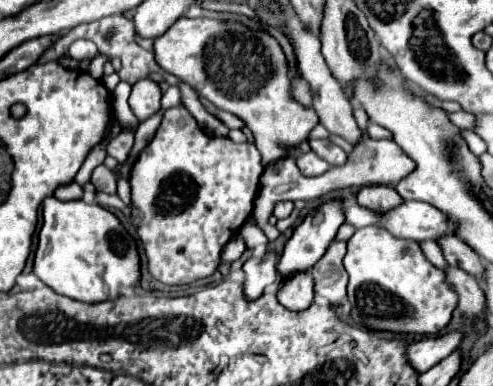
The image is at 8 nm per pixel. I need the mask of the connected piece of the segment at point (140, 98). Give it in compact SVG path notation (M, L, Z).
M144 78L132 86L130 108L136 114L136 118L142 122L160 110L160 98L162 98L162 92L158 84L150 78Z

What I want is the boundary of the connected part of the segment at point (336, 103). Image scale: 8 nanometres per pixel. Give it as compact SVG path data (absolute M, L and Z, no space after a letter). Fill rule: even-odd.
M288 24L286 34L288 34L290 42L294 44L294 52L296 52L296 56L298 56L300 74L310 82L310 88L312 88L312 94L314 94L312 106L314 106L314 110L318 112L320 122L326 126L326 130L328 130L330 134L342 136L342 138L348 140L352 146L360 144L362 138L364 138L364 134L362 134L362 130L358 128L358 124L356 124L356 120L354 120L354 116L352 116L352 104L350 104L350 100L346 98L346 94L344 94L340 82L332 76L332 72L328 70L328 66L326 66L326 62L324 62L324 58L322 58L322 54L320 54L320 38L314 36L314 34L310 34L310 32L306 32L306 30L302 28L302 24Z

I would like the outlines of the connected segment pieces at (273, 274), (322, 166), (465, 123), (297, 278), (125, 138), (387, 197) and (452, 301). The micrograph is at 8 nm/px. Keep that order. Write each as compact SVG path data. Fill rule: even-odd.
M266 252L262 258L250 258L242 266L246 280L244 280L244 296L246 300L256 300L262 296L264 288L278 282L278 270L276 270L276 254Z
M312 150L306 152L306 154L302 154L296 160L296 164L298 164L298 168L300 168L300 172L304 176L320 176L322 172L326 172L330 168L330 164L326 164L324 160L320 160Z
M464 110L450 114L450 120L454 120L454 124L458 124L458 126L464 128L464 130L474 130L474 124L476 124L474 114L468 114L468 112L464 112Z
M310 272L294 274L278 290L278 302L292 312L300 312L304 308L310 308L312 300L314 300L314 282L312 282Z
M122 130L118 136L114 136L114 138L106 144L106 152L108 152L108 156L116 158L116 160L122 164L122 162L126 162L132 144L134 144L134 132Z
M370 186L370 188L362 188L356 196L358 204L364 208L370 208L374 212L390 212L392 208L400 206L404 200L398 196L398 192L390 186Z
M366 226L354 232L348 240L348 252L344 256L344 268L350 276L348 300L352 304L352 320L372 332L392 332L392 334L420 334L438 336L450 322L456 308L456 290L448 284L446 274L432 266L424 256L422 248L414 240L400 240L392 236L386 228Z

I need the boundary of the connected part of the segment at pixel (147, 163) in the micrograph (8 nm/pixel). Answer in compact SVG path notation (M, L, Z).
M184 106L168 108L154 140L144 148L130 174L132 214L136 216L136 228L140 226L138 234L148 258L150 274L168 286L190 284L210 276L218 268L222 246L252 214L262 172L260 152L254 144L236 144L230 138L212 138L200 130L198 122L190 116L190 112L186 112Z

